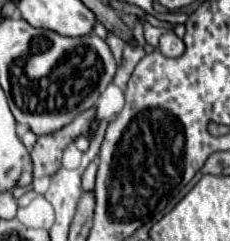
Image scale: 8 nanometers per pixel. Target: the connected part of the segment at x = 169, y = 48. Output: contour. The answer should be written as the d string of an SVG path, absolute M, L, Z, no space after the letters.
M169 31L159 39L159 51L165 57L181 57L185 53L185 43L173 31Z

